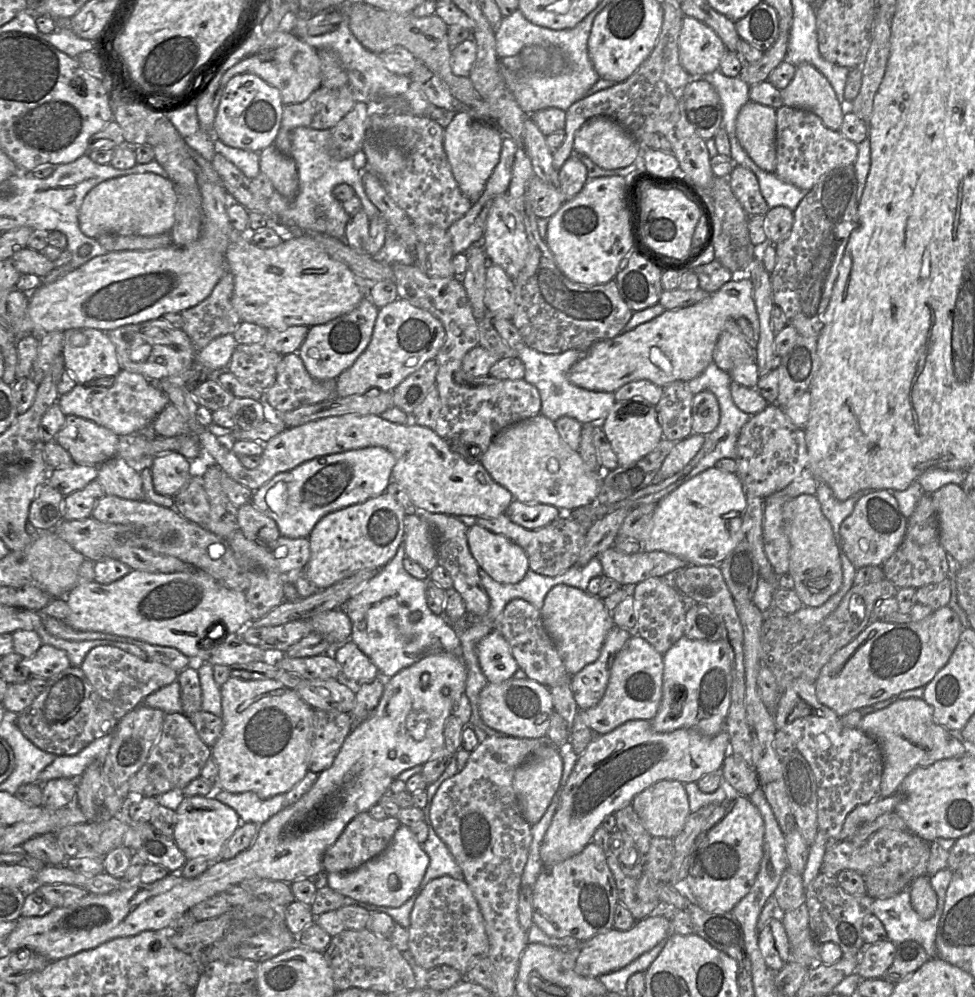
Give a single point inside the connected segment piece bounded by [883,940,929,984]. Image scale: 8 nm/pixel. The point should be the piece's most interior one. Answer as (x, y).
(910, 955)

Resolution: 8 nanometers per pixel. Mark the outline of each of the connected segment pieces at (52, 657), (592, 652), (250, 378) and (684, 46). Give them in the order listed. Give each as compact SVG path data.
M42 645L35 655L23 660L32 677L50 679L71 667L65 651L51 645Z
M564 584L554 586L547 593L540 614L543 625L570 675L598 659L605 637L614 626L611 613L602 599Z
M262 343L237 344L227 370L242 382L264 392L274 384L281 358L282 355L266 349Z
M688 16L682 21L678 48L680 64L692 78L702 78L719 70L728 52L712 28Z

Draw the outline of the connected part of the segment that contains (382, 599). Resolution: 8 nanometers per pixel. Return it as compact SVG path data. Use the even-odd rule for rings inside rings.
M402 542L394 557L379 573L338 608L351 620L349 640L376 665L379 675L385 679L430 655L447 652L460 657L459 632L444 615L436 615L429 609L426 602L426 580L417 579L404 569L405 557ZM414 611L421 612L417 622L412 622L409 618Z

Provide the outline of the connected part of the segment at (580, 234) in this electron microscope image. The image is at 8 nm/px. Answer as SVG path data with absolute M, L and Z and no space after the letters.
M602 176L588 179L581 191L565 201L559 210L549 218L546 243L559 269L572 281L597 285L614 279L624 265L624 259L633 251L629 214L623 202L623 192L629 178L624 176Z

